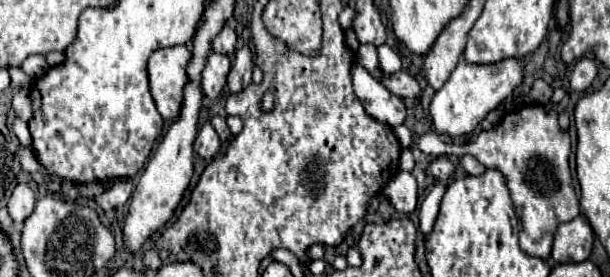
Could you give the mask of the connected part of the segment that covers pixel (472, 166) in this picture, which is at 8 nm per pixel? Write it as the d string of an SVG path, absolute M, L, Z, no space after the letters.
M469 154L461 156L461 158L459 158L459 164L461 164L463 170L465 170L467 174L471 174L471 176L479 176L479 174L485 172L485 166L479 164L479 162L477 162L473 156L469 156Z

